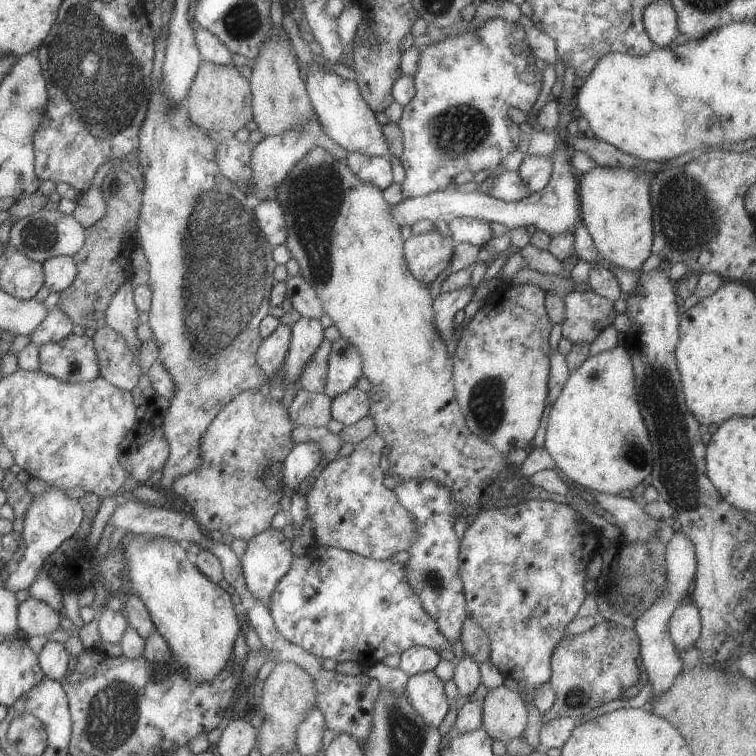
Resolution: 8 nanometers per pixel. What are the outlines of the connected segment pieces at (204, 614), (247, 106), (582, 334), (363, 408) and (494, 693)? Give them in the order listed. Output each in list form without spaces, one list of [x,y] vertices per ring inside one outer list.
[[[135,535],[123,548],[124,558],[129,565],[130,592],[143,601],[156,631],[167,643],[176,666],[193,684],[210,683],[231,660],[234,638],[240,633],[237,613],[229,594],[194,567],[184,544],[164,537],[154,537],[145,542]]]
[[[202,60],[197,67],[196,73],[193,75],[191,84],[188,86],[184,102],[190,121],[195,126],[209,132],[232,134],[237,132],[239,128],[243,128],[247,124],[247,121],[252,119],[250,82],[241,77],[237,69],[231,65],[216,65],[212,62]]]
[[[587,286],[576,287],[573,292],[560,293],[565,314],[561,325],[561,337],[573,343],[588,345],[615,318],[612,302],[599,296]]]
[[[353,385],[331,399],[330,415],[341,424],[350,425],[367,415],[369,407],[368,394]]]
[[[503,684],[489,690],[482,705],[482,728],[492,738],[506,743],[521,737],[527,724],[526,704],[517,691],[508,690]]]

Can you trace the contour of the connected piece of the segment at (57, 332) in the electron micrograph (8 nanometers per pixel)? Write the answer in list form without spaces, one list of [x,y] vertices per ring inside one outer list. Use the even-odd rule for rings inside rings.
[[[51,308],[45,318],[30,332],[30,343],[39,348],[41,345],[54,343],[71,333],[72,322],[57,308]]]

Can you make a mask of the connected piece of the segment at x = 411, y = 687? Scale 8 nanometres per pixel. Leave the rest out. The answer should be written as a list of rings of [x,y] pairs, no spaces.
[[[433,671],[408,676],[406,697],[417,716],[428,726],[437,729],[452,703],[446,698],[442,680]]]

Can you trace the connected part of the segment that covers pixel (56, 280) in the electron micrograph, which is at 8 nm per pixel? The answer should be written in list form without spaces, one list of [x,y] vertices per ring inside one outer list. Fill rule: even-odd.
[[[59,255],[42,262],[44,286],[50,292],[61,292],[75,280],[75,261],[69,255]]]

